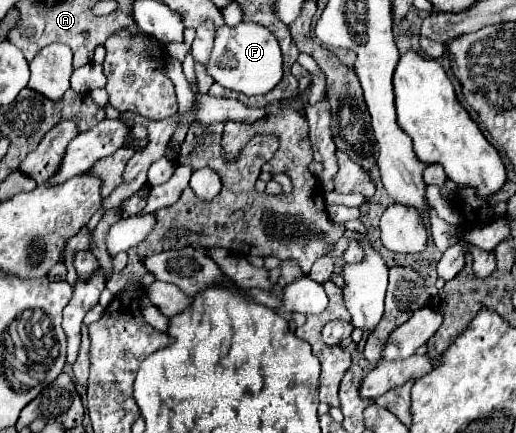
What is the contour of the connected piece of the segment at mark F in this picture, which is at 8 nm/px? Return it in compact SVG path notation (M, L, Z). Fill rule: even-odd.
M241 21L235 27L221 25L215 37L215 47L207 61L207 75L213 77L221 87L239 91L243 95L253 95L253 91L271 91L283 77L283 57L279 43L271 35L271 31L263 29L263 25L255 25L251 21Z

